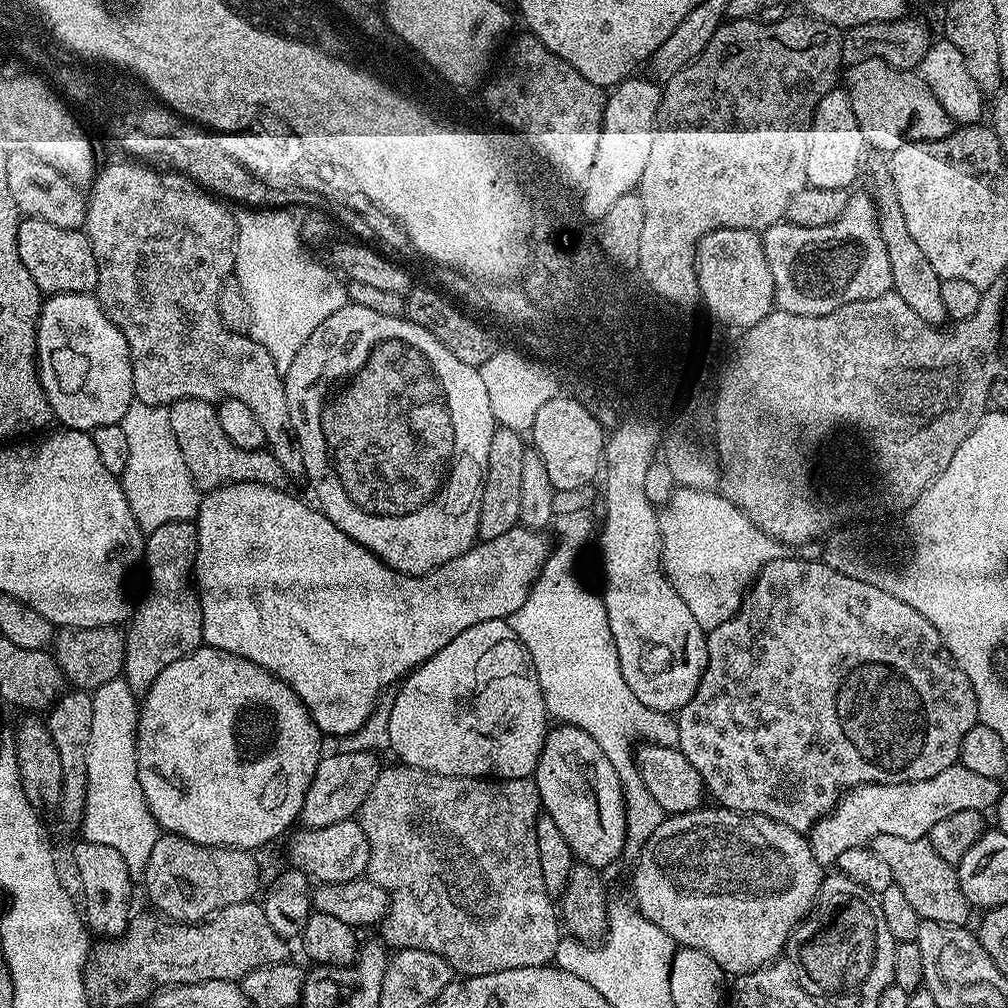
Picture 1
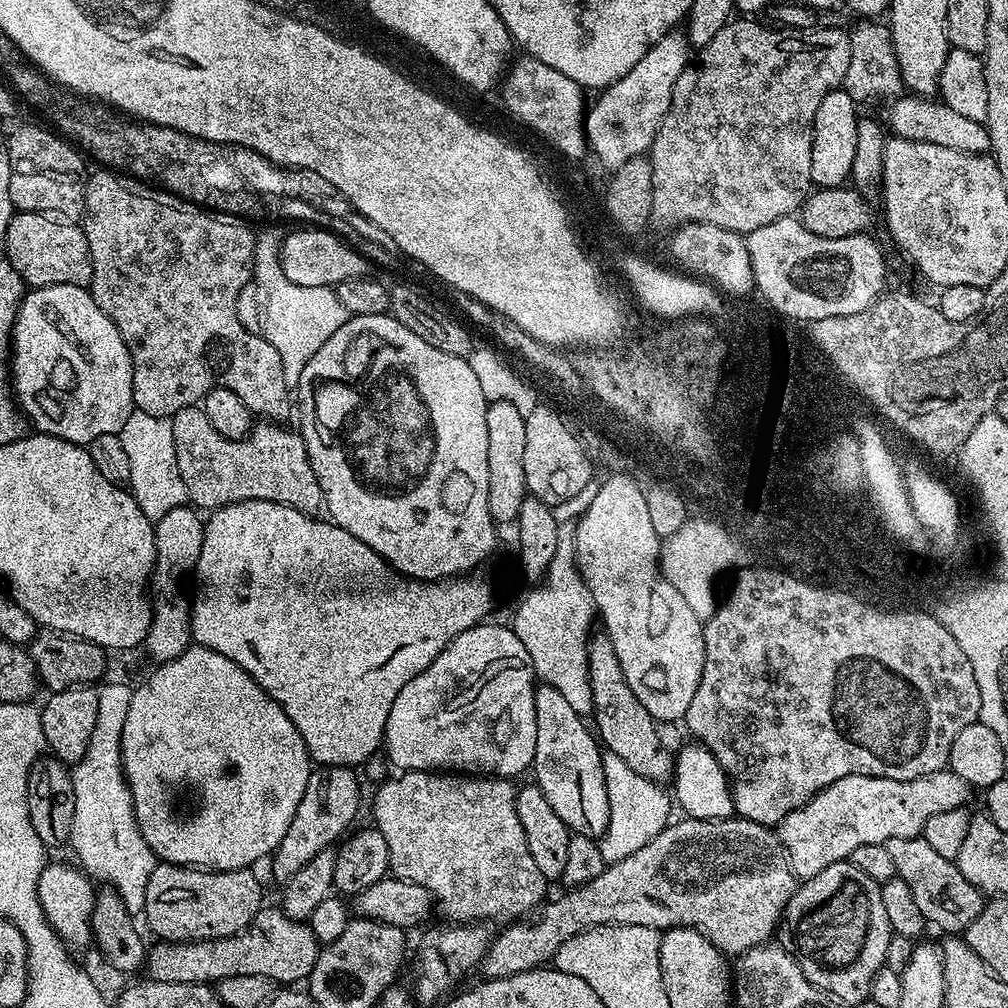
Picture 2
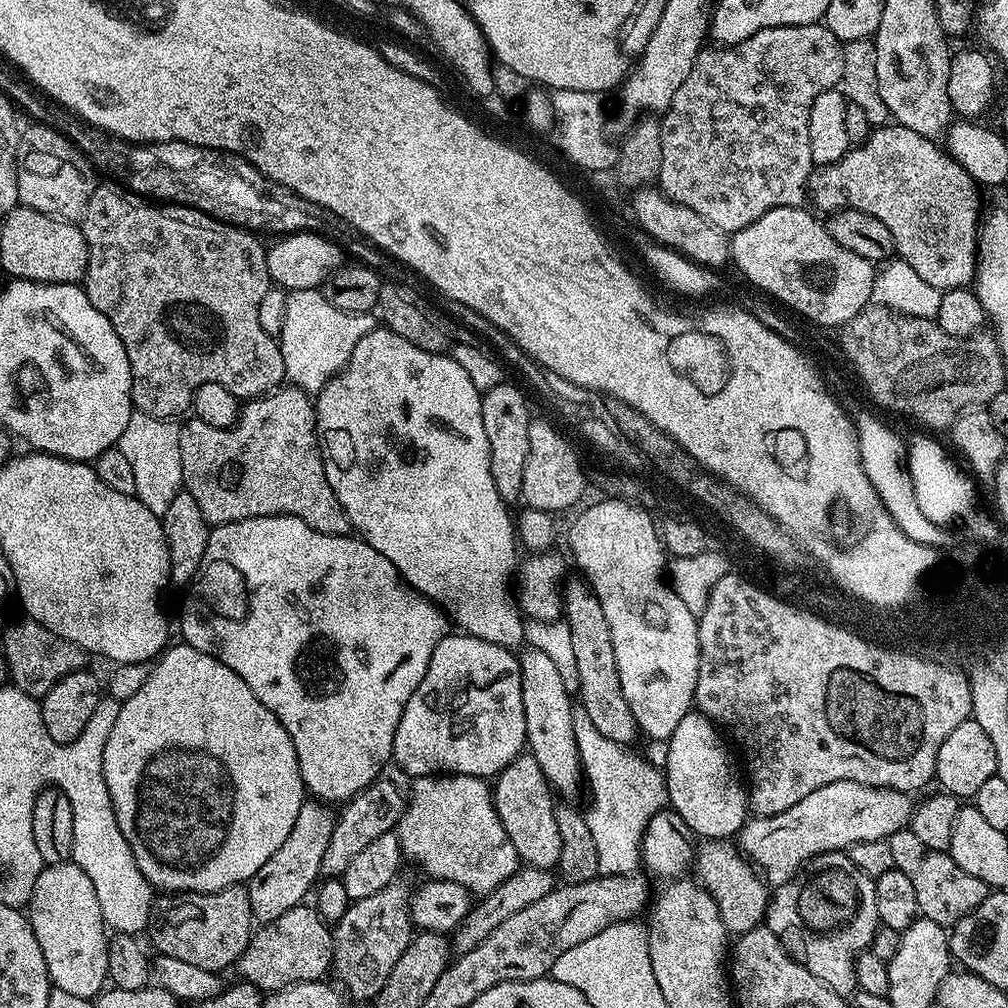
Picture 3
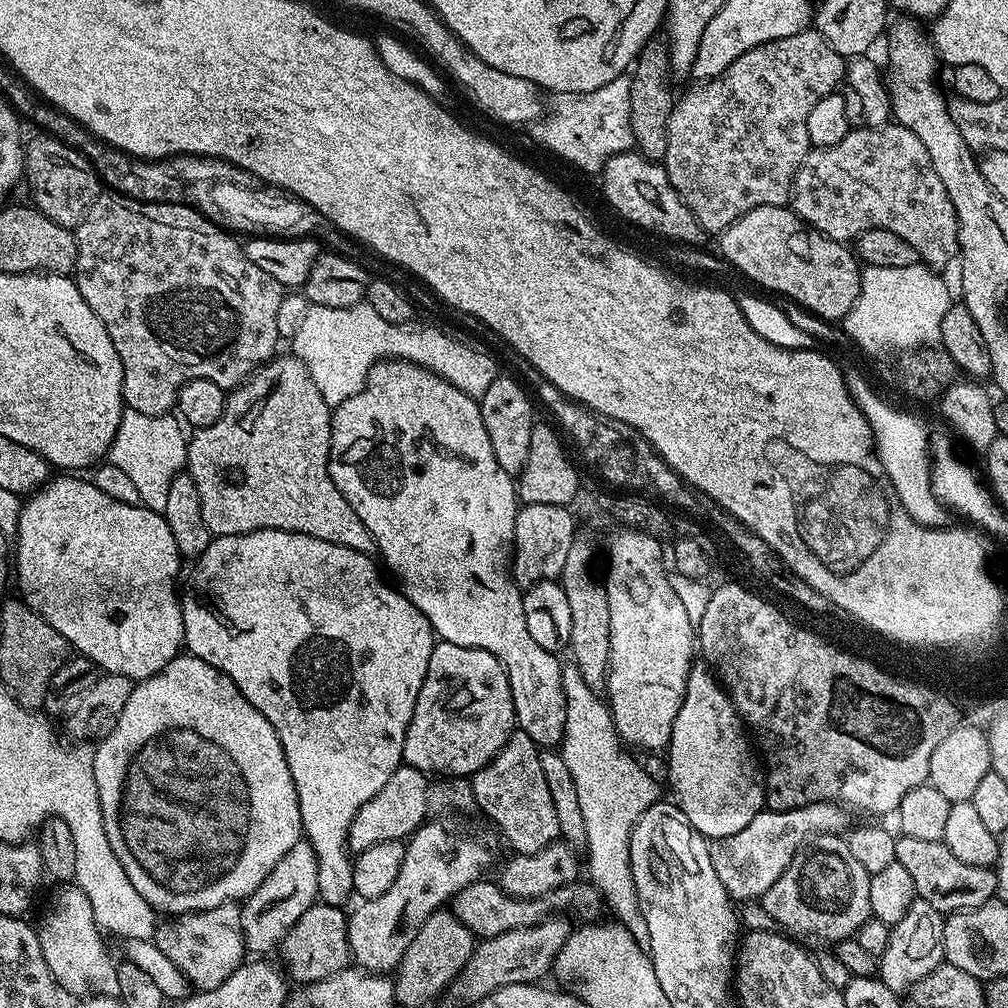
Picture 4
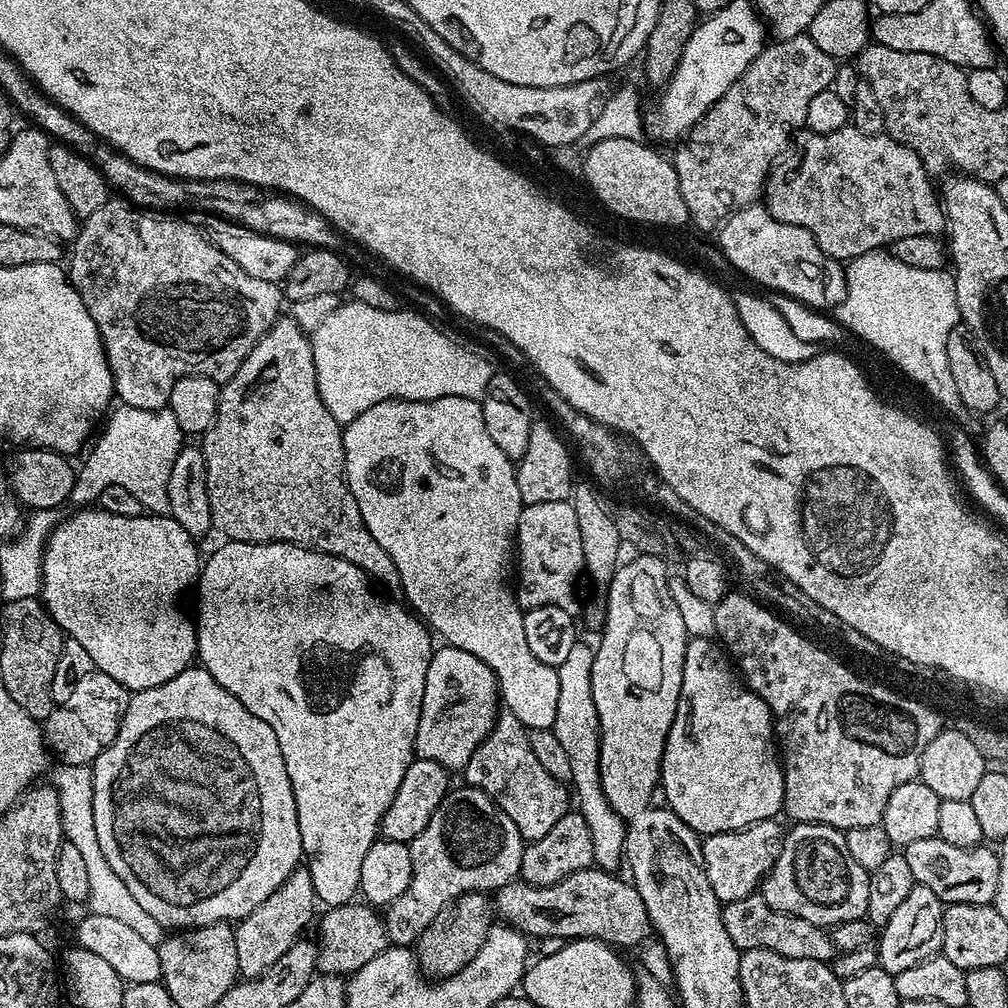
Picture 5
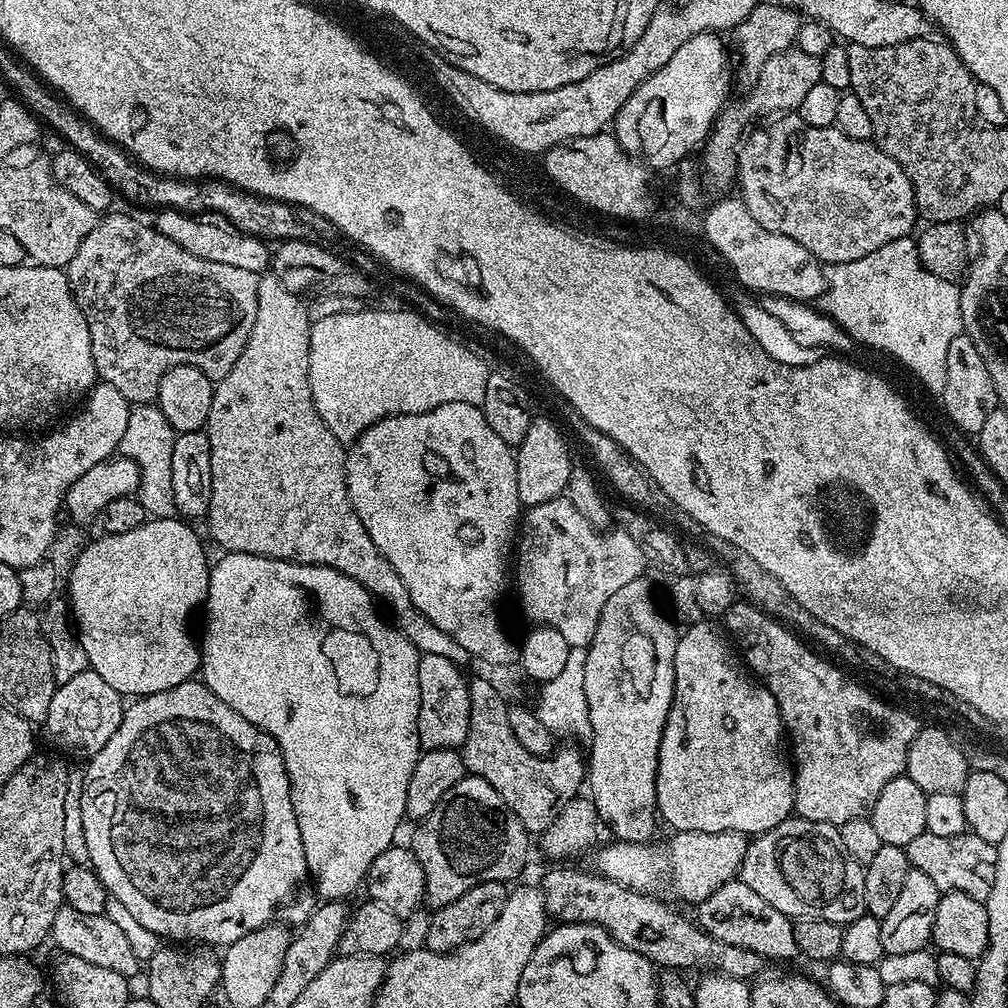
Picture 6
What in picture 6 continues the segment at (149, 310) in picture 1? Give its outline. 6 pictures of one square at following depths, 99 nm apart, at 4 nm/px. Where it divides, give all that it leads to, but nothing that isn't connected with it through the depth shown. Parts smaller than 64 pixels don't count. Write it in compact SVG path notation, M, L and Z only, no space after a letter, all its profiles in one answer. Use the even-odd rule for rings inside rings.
M109 211L97 219L94 230L82 238L82 246L78 246L78 254L70 258L66 269L68 274L68 285L72 291L72 297L78 302L82 314L86 318L86 326L90 330L90 354L94 354L94 366L96 375L103 383L114 386L122 398L126 398L129 405L148 406L155 401L158 394L158 386L166 374L166 370L174 370L174 366L194 366L202 370L202 374L209 376L214 382L226 378L238 362L246 342L250 338L250 330L254 330L254 322L258 314L258 290L256 282L257 273L250 270L238 270L238 266L225 266L223 262L206 262L206 258L198 258L190 254L190 250L182 250L178 242L170 242L166 234L162 234L151 223L143 224L140 220L135 220L132 216L127 216L124 212Z

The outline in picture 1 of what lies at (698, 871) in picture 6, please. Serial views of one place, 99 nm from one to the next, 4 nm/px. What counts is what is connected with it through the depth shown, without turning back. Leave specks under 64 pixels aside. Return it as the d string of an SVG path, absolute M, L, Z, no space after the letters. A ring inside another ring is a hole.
M959 762L934 774L934 778L922 778L914 782L898 782L897 784L860 784L857 788L844 793L832 810L813 826L810 833L812 853L820 865L832 866L844 851L854 846L871 845L872 840L878 838L878 834L894 834L898 838L923 840L930 830L934 830L934 826L938 826L938 822L950 818L950 814L958 814L958 810L978 810L987 813L995 809L1001 791L1001 781L987 780L982 774L966 770L966 766L962 766Z

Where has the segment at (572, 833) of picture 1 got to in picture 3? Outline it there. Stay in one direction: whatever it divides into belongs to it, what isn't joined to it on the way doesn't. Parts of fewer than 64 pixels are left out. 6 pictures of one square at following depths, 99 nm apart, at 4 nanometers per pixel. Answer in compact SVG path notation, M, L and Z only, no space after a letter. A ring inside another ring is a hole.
M531 646L519 653L520 661L520 701L522 714L526 714L526 748L534 758L538 758L538 766L542 766L542 774L546 774L548 785L553 793L564 798L572 798L582 788L582 769L578 742L574 736L573 693L566 686L562 674L558 674L558 666L542 650Z

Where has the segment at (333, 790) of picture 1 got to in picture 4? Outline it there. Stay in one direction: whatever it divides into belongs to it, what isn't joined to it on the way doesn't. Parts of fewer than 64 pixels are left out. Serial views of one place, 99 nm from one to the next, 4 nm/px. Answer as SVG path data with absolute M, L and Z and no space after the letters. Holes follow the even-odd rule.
M302 838L294 846L290 846L283 858L278 862L278 866L274 866L274 870L270 870L270 874L266 874L266 878L262 878L262 886L258 886L258 890L254 890L254 894L250 894L248 899L243 901L240 913L242 914L242 934L244 935L244 946L249 953L252 954L268 954L277 946L284 943L284 935L291 930L300 921L302 914L306 914L306 910L310 910L312 904L318 900L318 858L314 846L306 838Z

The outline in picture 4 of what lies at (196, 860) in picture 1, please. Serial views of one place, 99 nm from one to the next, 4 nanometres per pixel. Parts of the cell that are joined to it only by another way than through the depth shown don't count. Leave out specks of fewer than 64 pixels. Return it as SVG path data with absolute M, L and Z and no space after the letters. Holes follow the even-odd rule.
M233 902L214 906L201 912L182 912L173 915L165 922L157 923L154 942L178 970L184 972L185 978L193 989L205 992L222 986L234 970L245 963L246 949L242 934L241 905Z

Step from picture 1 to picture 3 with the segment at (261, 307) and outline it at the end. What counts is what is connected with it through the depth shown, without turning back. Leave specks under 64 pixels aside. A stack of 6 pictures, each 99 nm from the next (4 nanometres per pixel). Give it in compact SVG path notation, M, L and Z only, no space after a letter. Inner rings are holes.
M314 288L288 292L287 298L286 314L278 337L284 375L295 387L315 394L343 369L354 346L358 346L361 338L377 327L378 320L372 314L350 314L338 310L338 306L326 302L323 291Z

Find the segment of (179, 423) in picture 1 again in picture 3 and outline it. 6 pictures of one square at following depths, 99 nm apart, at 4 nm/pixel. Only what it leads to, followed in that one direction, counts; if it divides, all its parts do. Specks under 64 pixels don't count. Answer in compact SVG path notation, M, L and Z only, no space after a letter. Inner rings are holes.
M281 386L267 396L247 401L241 407L240 417L230 428L215 428L206 426L201 420L188 419L180 424L178 438L178 450L182 454L182 488L192 495L194 502L198 502L198 510L202 510L202 518L206 518L209 526L246 518L293 516L302 518L302 522L322 534L349 535L348 516L338 498L334 498L330 482L326 482L324 453L320 451L320 438L316 434L316 405L304 389Z

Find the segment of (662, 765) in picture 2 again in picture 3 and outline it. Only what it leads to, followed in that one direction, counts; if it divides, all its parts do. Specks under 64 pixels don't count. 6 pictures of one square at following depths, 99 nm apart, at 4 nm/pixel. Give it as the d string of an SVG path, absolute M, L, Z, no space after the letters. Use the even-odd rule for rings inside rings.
M569 579L562 588L562 599L564 601L563 619L570 630L570 643L574 645L574 662L576 663L576 687L578 693L578 704L586 710L590 722L594 722L606 738L614 738L614 742L631 745L632 739L638 736L636 719L630 714L630 706L626 702L626 694L622 694L622 681L618 678L618 661L614 658L614 638L610 638L610 625L606 623L606 614L602 610L602 602L592 592L592 585L583 579Z

